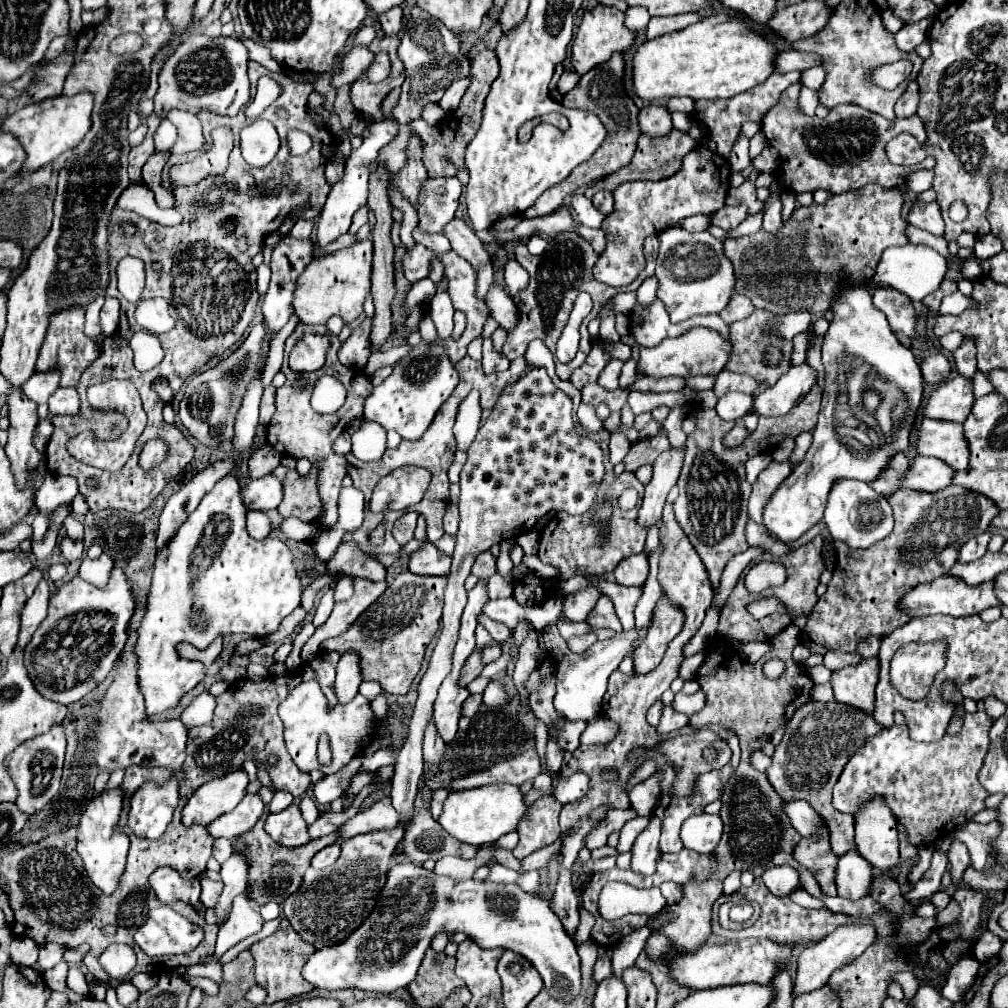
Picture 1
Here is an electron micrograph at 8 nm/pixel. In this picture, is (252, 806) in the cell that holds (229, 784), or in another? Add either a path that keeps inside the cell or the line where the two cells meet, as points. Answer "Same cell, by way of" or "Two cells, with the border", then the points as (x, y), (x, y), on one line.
Two cells, with the border (207, 825), (211, 824), (213, 820), (220, 818), (221, 814), (234, 810), (248, 793)

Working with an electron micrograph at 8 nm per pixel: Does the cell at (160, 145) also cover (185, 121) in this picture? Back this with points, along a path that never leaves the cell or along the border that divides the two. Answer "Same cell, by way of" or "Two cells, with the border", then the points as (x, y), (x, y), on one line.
Two cells, with the border (165, 118), (167, 120), (170, 120), (177, 127), (178, 130), (178, 140), (177, 142), (175, 142), (175, 145), (171, 148), (170, 153)

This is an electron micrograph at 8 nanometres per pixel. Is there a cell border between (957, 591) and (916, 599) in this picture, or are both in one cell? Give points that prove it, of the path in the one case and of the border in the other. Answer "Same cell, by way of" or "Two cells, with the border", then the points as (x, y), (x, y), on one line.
Same cell, by way of (936, 596)

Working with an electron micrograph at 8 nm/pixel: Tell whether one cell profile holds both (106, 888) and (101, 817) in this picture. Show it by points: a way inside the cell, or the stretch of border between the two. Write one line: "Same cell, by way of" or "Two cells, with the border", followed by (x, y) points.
Same cell, by way of (102, 851)

